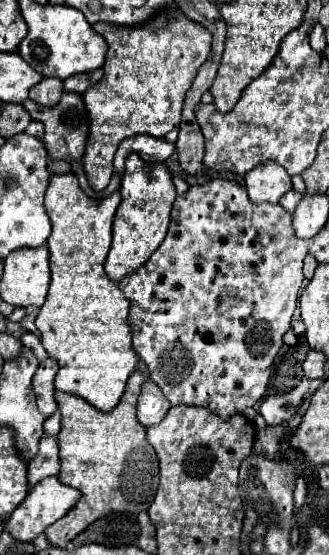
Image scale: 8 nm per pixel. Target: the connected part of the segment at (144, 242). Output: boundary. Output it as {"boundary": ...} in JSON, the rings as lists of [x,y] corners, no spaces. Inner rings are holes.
{"boundary":[[[131,153],[125,161],[125,175],[121,181],[121,205],[117,207],[113,221],[113,243],[105,261],[105,273],[111,281],[135,273],[161,245],[169,227],[169,213],[177,199],[173,177],[165,163],[143,161],[137,153]]]}

